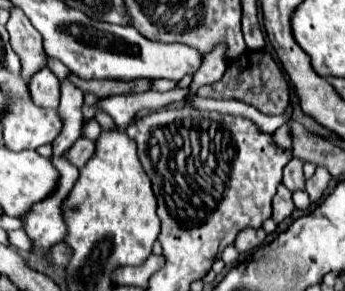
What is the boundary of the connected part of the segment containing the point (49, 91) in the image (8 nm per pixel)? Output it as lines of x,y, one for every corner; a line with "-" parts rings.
43,69
31,79
29,91
33,103
41,105
43,109
57,109
61,97
61,81
49,69

